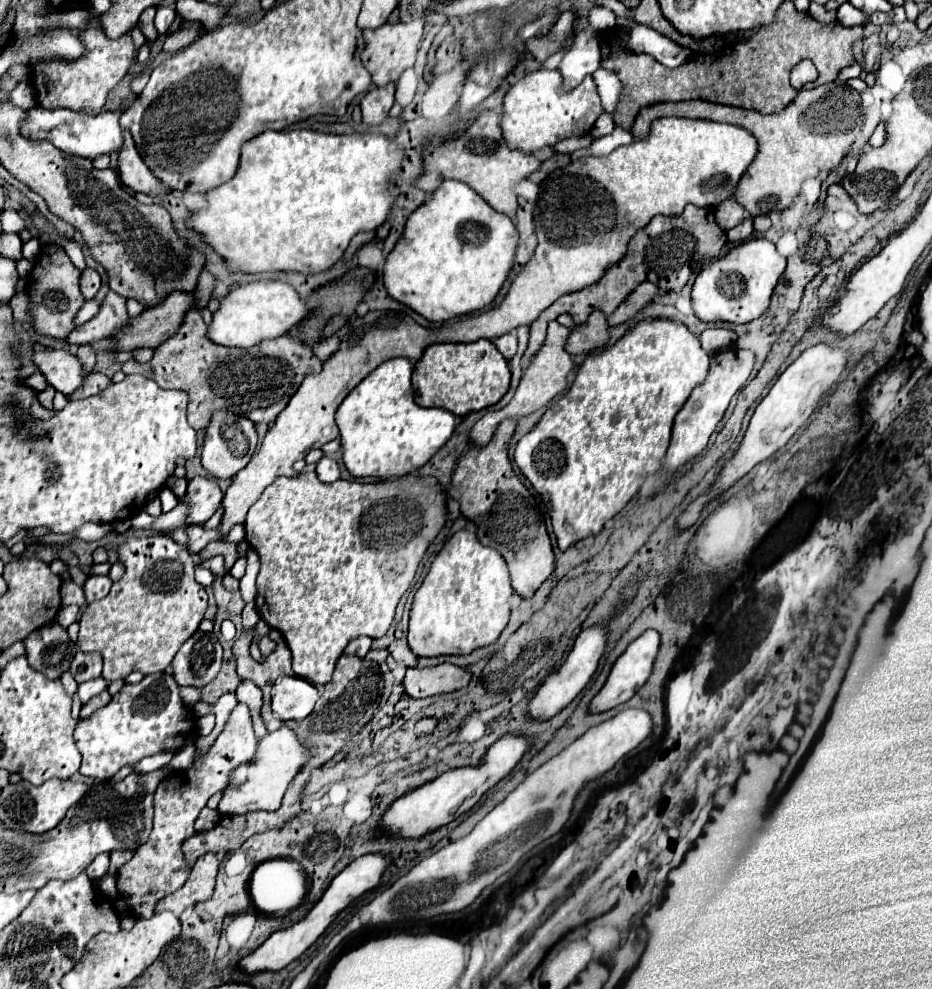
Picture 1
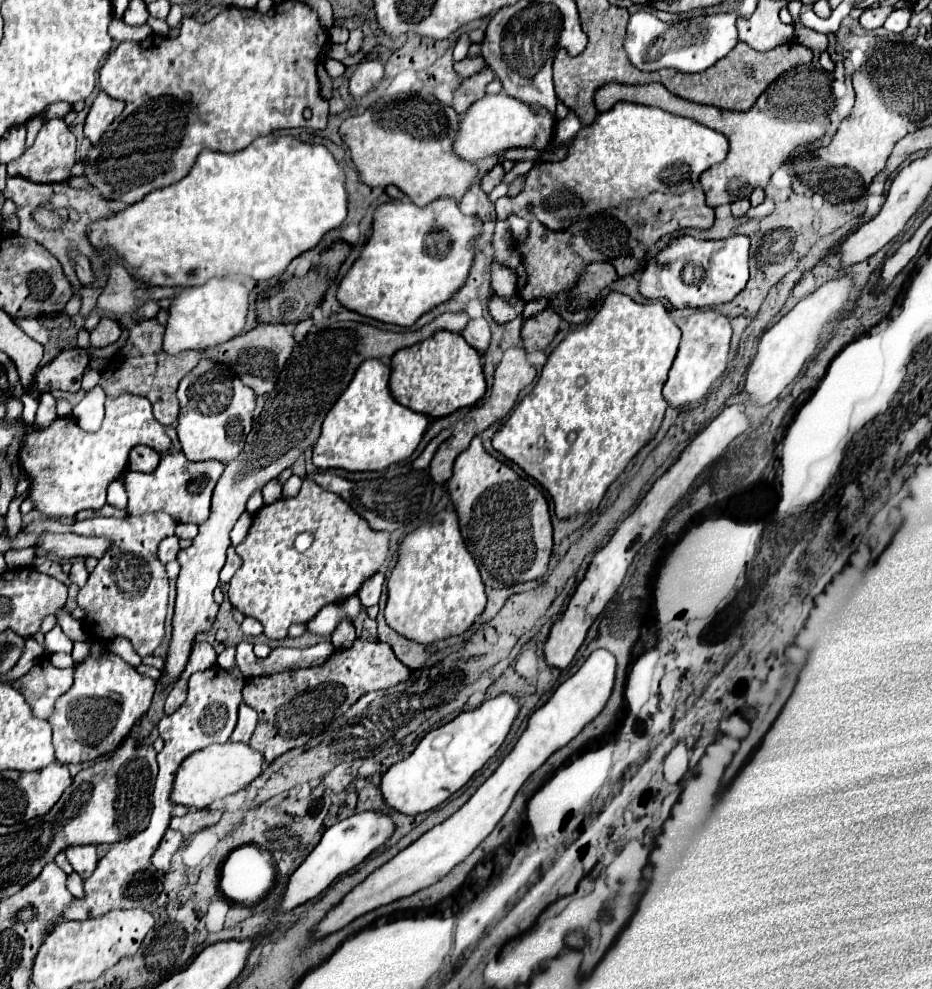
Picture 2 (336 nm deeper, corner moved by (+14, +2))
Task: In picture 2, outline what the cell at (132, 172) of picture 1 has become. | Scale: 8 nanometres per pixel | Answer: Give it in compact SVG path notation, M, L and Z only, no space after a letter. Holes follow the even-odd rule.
M100 91L86 117L84 135L96 145L100 141L100 137L104 135L104 131L108 129L108 125L116 119L116 115L122 113L122 109L124 109L124 101L112 99L108 93Z

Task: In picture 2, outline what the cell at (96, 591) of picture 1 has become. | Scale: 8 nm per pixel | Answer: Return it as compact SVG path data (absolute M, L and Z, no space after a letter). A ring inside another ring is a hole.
M76 561L76 563L72 565L72 569L70 569L70 579L72 579L72 583L76 583L78 587L84 587L84 583L86 583L86 579L88 579L88 571L86 571L86 567L84 567L82 561Z

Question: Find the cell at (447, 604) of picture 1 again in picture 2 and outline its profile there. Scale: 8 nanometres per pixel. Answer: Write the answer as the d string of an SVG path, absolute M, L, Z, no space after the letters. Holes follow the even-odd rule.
M440 511L428 523L410 531L398 549L398 563L388 579L386 623L400 635L430 645L460 635L484 611L486 593L480 571L468 553L456 511Z

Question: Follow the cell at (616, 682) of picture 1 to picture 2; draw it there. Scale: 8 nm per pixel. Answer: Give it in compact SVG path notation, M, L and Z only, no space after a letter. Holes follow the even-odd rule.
M596 649L584 661L584 665L570 679L566 679L538 711L532 713L532 717L528 719L528 727L520 735L514 749L504 757L500 767L478 787L478 791L452 817L432 827L418 841L408 845L388 863L370 873L360 885L356 885L336 907L332 907L332 911L328 911L328 915L320 921L320 925L316 925L316 931L312 931L312 939L322 939L376 907L388 905L402 897L410 897L416 891L434 885L444 875L448 875L458 863L462 863L466 855L470 855L476 849L476 845L492 833L492 829L504 817L524 781L538 767L542 767L552 753L570 743L602 711L612 693L614 673L616 673L614 655L608 653L606 649Z

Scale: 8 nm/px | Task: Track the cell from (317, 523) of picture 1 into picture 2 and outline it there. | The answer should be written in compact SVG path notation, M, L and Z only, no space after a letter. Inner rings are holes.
M304 481L296 497L282 497L254 513L246 539L236 545L242 567L230 579L228 599L240 613L258 619L268 639L284 639L292 623L308 623L324 605L336 603L340 597L356 595L362 583L384 563L388 555L388 539L390 533L372 531L366 519L352 511L352 507L348 507L336 493L330 493L312 481Z

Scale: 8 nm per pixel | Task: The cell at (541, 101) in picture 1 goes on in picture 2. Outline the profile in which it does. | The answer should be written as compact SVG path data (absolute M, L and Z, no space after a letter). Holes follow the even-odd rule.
M506 93L484 95L474 101L460 121L454 151L464 161L476 161L488 155L500 155L512 147L534 147L544 149L554 135L554 121L548 111L532 111L526 103L512 99Z

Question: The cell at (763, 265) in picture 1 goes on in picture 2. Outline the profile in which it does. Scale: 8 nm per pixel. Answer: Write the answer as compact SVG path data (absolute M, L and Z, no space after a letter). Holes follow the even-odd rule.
M732 235L720 241L678 237L646 261L638 291L646 299L668 299L674 309L718 307L732 301L746 287L748 249L750 239L746 235Z

